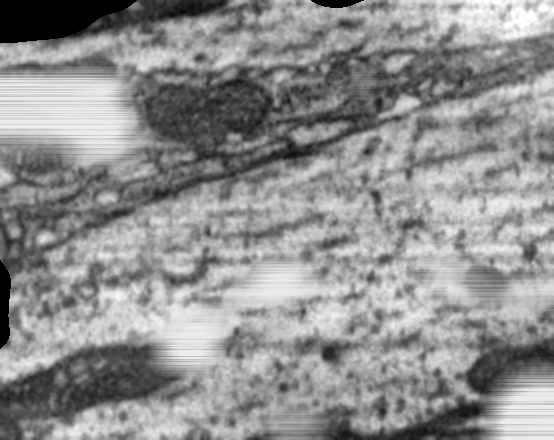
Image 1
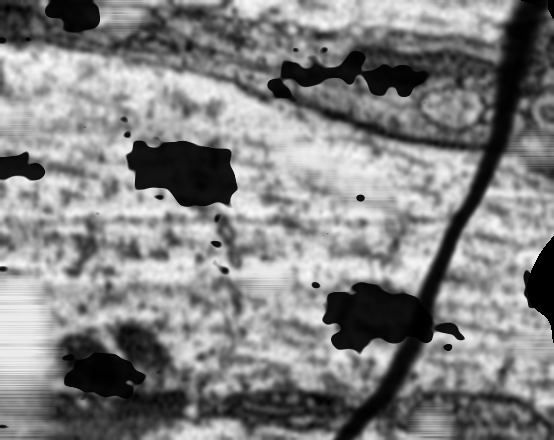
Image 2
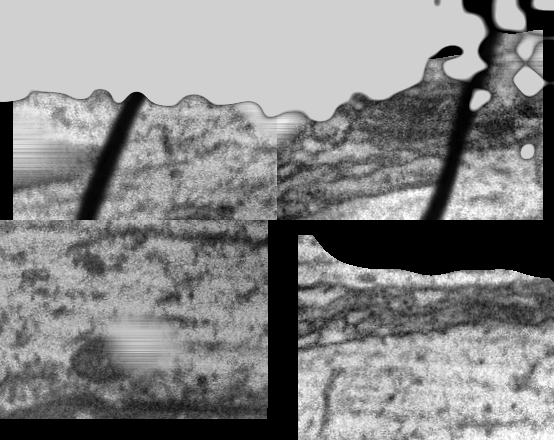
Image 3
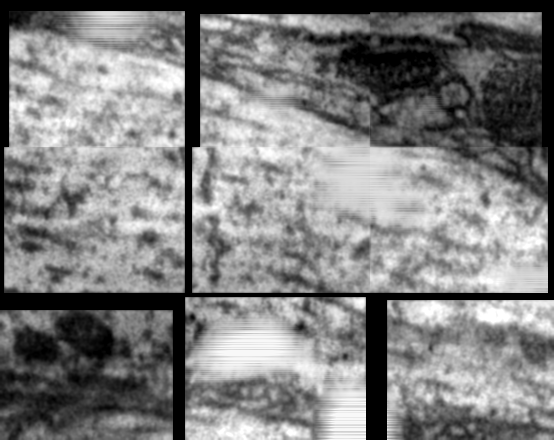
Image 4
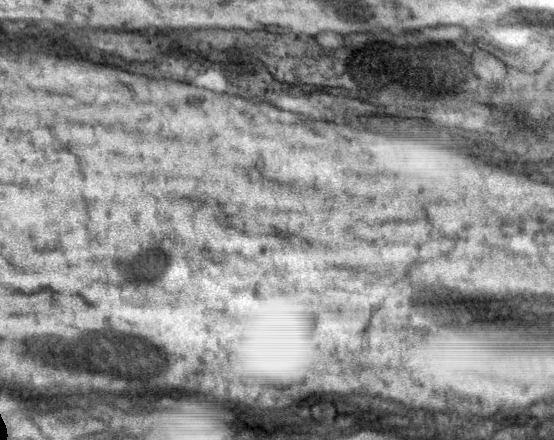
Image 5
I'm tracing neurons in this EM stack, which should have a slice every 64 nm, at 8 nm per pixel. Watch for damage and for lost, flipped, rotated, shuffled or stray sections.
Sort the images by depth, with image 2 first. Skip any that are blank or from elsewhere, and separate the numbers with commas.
2, 4, 3, 1, 5

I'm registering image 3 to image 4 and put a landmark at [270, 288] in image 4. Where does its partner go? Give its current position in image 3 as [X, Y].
[217, 134]

